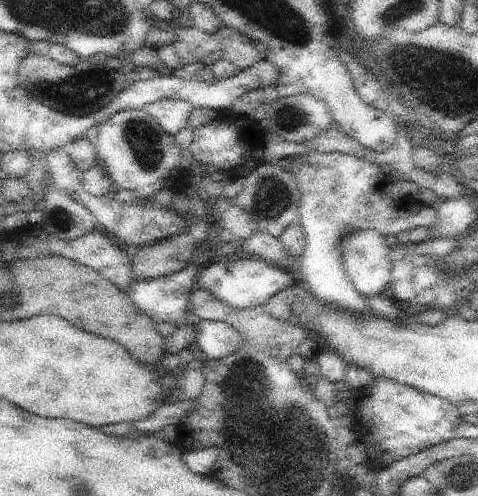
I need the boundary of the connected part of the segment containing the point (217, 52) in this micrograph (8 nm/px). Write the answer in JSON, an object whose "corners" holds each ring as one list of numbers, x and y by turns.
{"corners":[[174,24,174,30,176,31,177,38,173,43,174,48,176,48,175,52,178,54,180,62,183,63,183,65,204,63,204,65,210,66,215,61,226,59,234,63,235,67,244,70,254,66,254,63,258,63,261,59,258,51,256,51,255,43,250,37,246,37,246,35,226,25,220,27,214,35,210,35,206,33,206,31,201,31,195,26,184,28,178,24]]}

